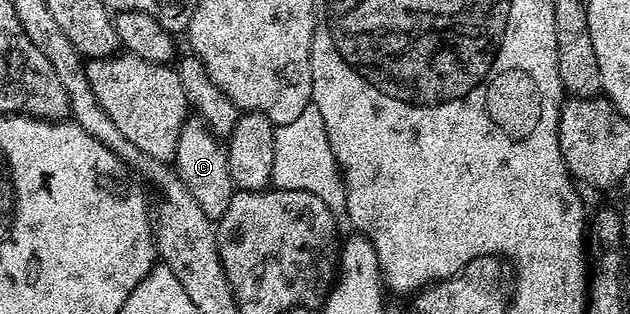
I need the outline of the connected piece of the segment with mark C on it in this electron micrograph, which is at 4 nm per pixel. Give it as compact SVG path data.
M197 116L187 117L184 128L180 128L180 144L176 144L176 156L172 163L184 188L195 197L204 214L217 222L228 210L229 201L236 189L228 172L227 154L223 143L209 130L206 121Z

